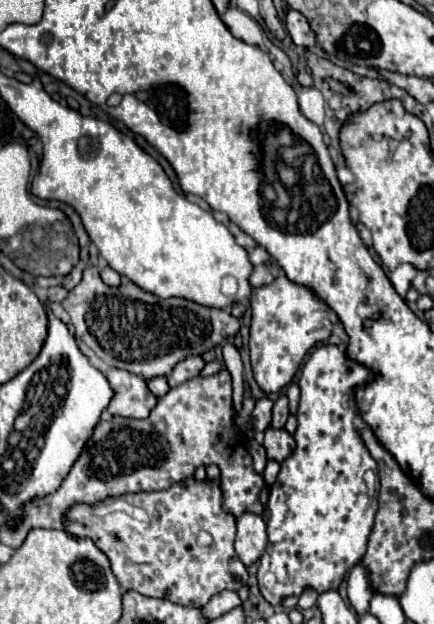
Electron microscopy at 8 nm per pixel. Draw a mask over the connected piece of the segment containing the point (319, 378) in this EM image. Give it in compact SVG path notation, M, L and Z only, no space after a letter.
M322 345L318 347L316 351L312 351L312 355L308 357L308 361L304 363L302 371L300 371L300 379L298 379L298 385L300 385L300 391L302 391L302 397L300 397L300 409L298 409L298 429L294 433L294 439L296 439L296 449L292 451L292 455L282 463L282 469L278 473L278 479L276 483L270 487L270 501L268 501L268 507L270 507L270 521L268 521L268 543L266 543L266 549L260 557L260 565L258 565L258 585L260 585L260 593L272 605L280 605L283 599L290 597L290 595L296 595L300 597L308 587L314 589L316 593L326 593L326 591L336 591L340 587L340 583L344 581L346 577L346 569L352 569L356 563L362 561L362 557L366 555L366 547L368 547L368 539L370 539L370 533L372 533L372 527L374 527L374 515L378 511L378 499L376 497L370 497L368 495L368 487L366 487L366 481L364 481L364 473L366 471L378 471L378 463L370 457L368 449L364 447L356 427L354 427L354 415L356 415L356 403L354 403L354 387L356 385L362 385L366 381L372 379L372 373L350 361L346 357L346 353L336 347L336 345Z

